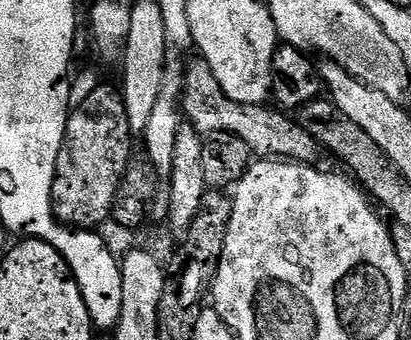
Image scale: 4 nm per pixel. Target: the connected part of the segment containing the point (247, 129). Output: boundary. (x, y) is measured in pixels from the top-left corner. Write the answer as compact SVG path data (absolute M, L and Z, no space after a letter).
M195 60L196 62L188 62L184 72L184 89L182 91L182 114L187 121L201 136L207 136L214 132L230 132L230 136L238 136L238 140L246 143L246 148L250 148L253 155L260 160L283 160L286 162L302 162L305 164L315 163L316 157L322 154L320 142L314 136L310 136L310 132L306 128L302 128L295 119L289 115L284 116L283 111L260 105L240 104L238 101L231 100L222 92L221 85L217 82L213 70L205 62L205 60Z

